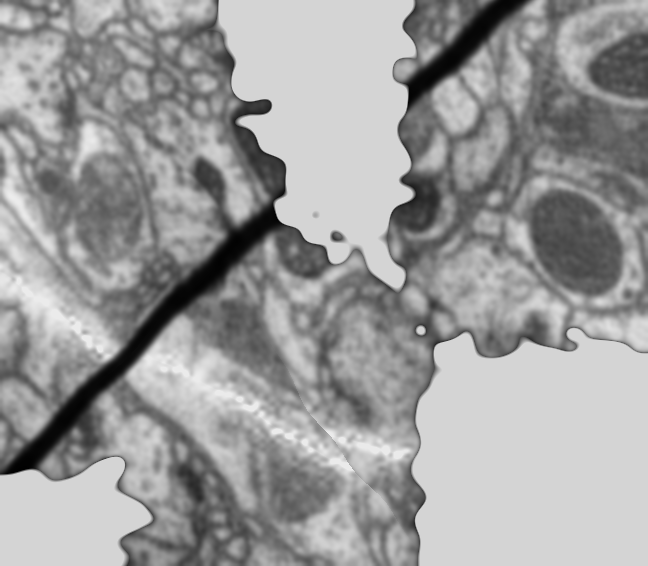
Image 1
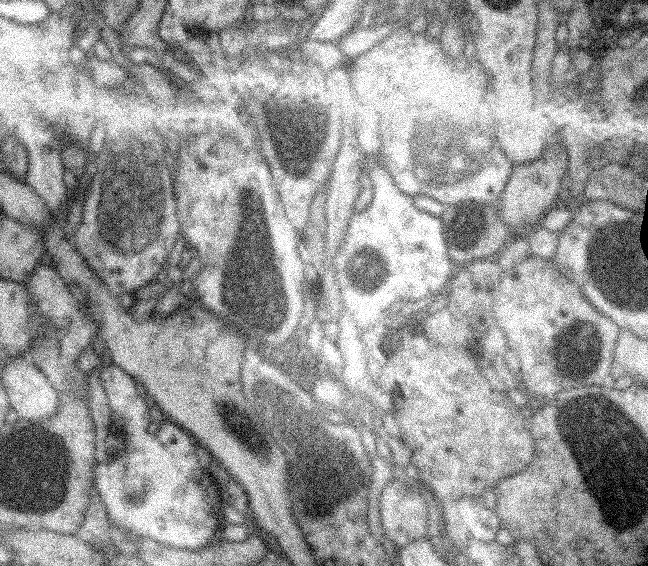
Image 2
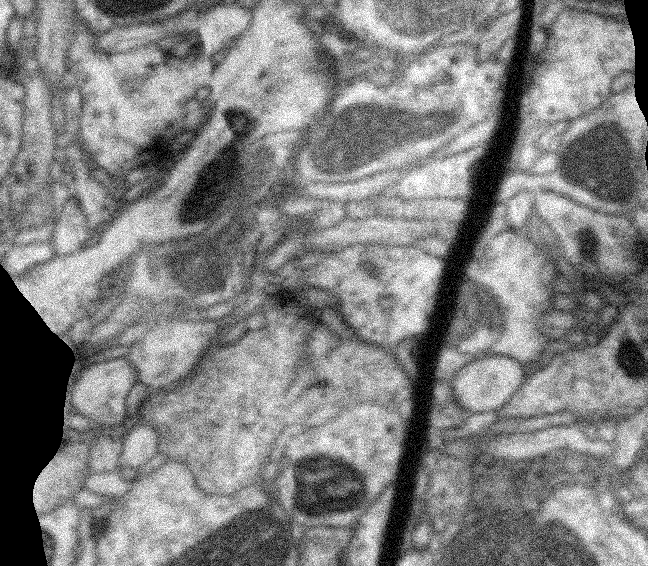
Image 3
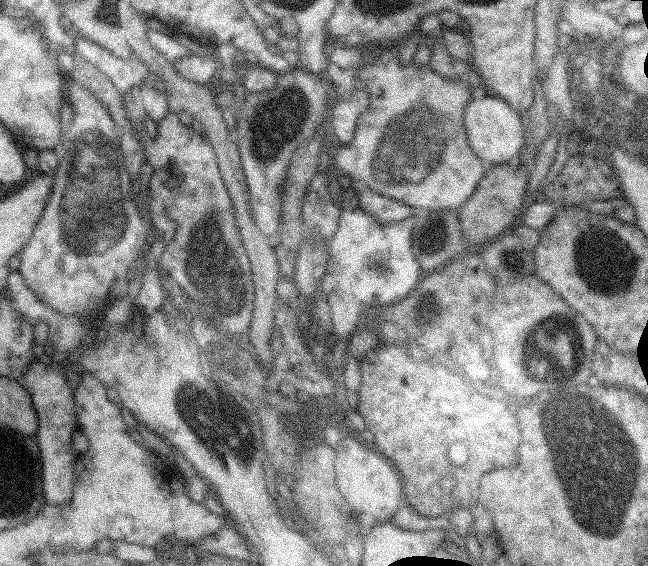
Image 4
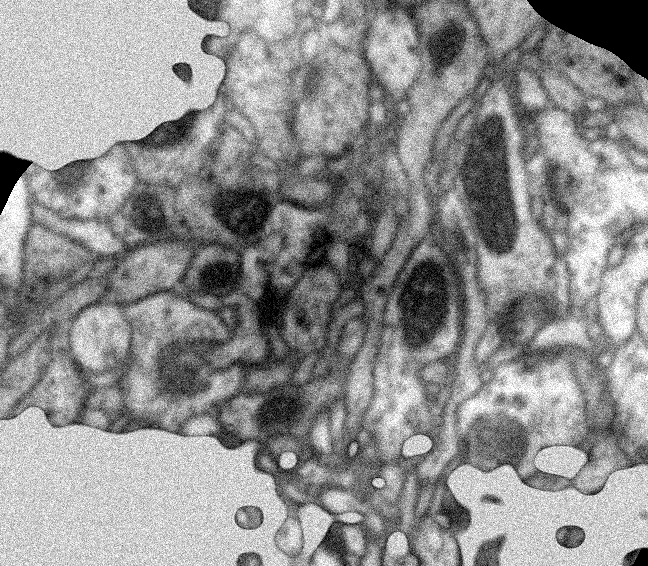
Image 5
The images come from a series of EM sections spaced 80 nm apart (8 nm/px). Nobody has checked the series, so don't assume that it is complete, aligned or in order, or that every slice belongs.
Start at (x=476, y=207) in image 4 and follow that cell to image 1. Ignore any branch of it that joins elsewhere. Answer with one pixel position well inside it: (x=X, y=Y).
(x=474, y=161)

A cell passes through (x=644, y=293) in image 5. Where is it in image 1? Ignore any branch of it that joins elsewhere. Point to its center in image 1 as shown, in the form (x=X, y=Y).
(x=27, y=411)

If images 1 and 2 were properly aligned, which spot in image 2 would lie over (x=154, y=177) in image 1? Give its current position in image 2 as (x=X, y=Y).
(x=179, y=165)

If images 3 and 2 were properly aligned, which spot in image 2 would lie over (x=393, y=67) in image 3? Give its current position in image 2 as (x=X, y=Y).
(x=191, y=252)

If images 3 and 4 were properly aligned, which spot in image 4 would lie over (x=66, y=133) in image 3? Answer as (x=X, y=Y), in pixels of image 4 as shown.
(x=146, y=561)

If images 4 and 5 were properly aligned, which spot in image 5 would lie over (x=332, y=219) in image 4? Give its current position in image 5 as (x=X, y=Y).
(x=293, y=299)

